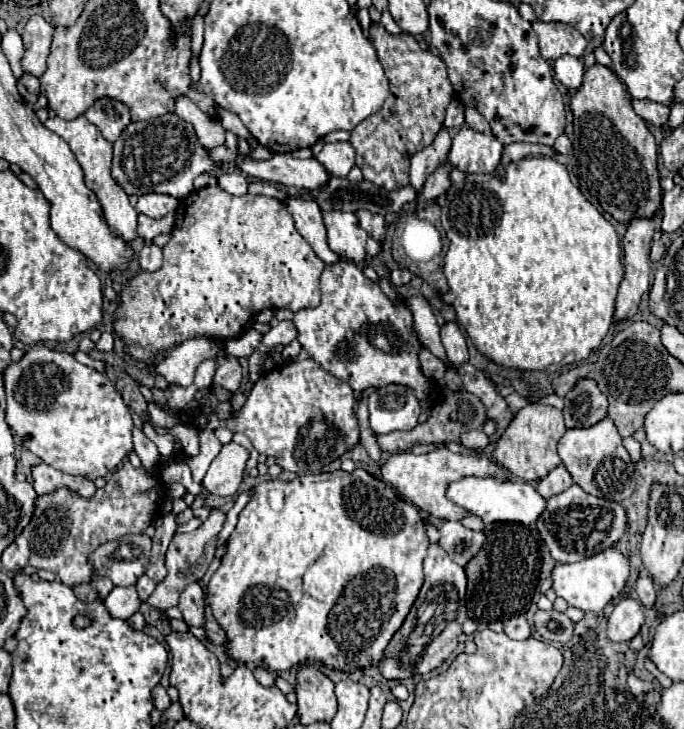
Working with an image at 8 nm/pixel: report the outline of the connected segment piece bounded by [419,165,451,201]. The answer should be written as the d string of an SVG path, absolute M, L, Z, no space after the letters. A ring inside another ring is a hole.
M439 165L431 175L429 179L425 181L425 187L419 195L419 201L429 201L429 199L437 199L439 195L443 195L447 191L447 187L451 185L449 181L449 171L445 165Z

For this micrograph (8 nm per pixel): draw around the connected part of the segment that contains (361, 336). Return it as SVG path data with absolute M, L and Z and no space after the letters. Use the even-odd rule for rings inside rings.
M339 259L337 263L325 265L321 273L319 307L297 311L293 323L297 325L297 339L307 355L321 369L347 381L353 391L361 393L369 387L395 383L411 387L419 401L433 397L435 385L421 371L421 343L407 303L393 303L375 281L359 271L355 263Z

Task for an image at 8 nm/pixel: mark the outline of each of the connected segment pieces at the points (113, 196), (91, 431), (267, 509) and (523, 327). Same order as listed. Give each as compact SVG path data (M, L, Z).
M55 115L55 117L49 117L43 125L47 129L51 129L53 133L57 133L73 151L77 163L81 165L81 169L85 173L85 185L99 197L99 201L103 205L103 213L105 213L105 219L107 219L111 231L115 235L121 235L125 241L133 241L137 237L137 211L135 211L135 207L131 207L125 191L121 191L121 185L111 175L113 145L103 139L101 131L97 131L97 127L93 127L93 123L89 123L85 119L85 115L81 115L73 121L67 121L67 119L61 119Z
M31 345L29 351L5 367L5 419L23 445L43 463L71 475L97 479L113 471L133 449L133 421L113 381L79 363L67 351Z
M357 467L353 473L345 473L339 469L333 473L299 475L293 481L269 479L257 483L253 489L255 489L255 497L239 513L239 523L229 537L229 547L227 553L223 555L221 567L215 571L215 575L207 585L207 597L213 615L219 621L219 625L227 631L229 637L227 653L239 663L255 663L275 673L291 669L307 659L321 661L331 669L341 669L347 673L355 669L365 669L369 665L377 665L383 659L383 649L387 647L389 639L405 621L423 583L423 559L427 555L429 539L425 535L419 511L411 503L401 499L389 483L375 479L361 467Z
M525 157L517 163L511 163L505 167L501 175L489 177L481 183L469 183L461 189L451 187L447 191L447 203L441 209L441 225L449 237L449 251L445 255L445 267L443 273L449 283L449 291L453 293L453 309L457 313L457 321L463 325L467 335L473 339L477 349L491 359L493 363L509 369L523 369L523 371L559 371L565 365L583 361L589 357L589 353L599 347L603 337L607 335L611 323L613 323L613 311L615 311L615 297L617 287L623 279L623 263L621 263L621 245L615 227L585 199L585 195L571 183L569 173L565 165L557 163L551 157Z

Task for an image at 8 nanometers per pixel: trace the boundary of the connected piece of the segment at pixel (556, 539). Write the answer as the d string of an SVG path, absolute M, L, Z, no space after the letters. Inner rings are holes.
M571 485L547 501L547 509L537 519L537 529L557 563L575 563L613 547L627 531L627 515L621 503L593 497L581 487Z

